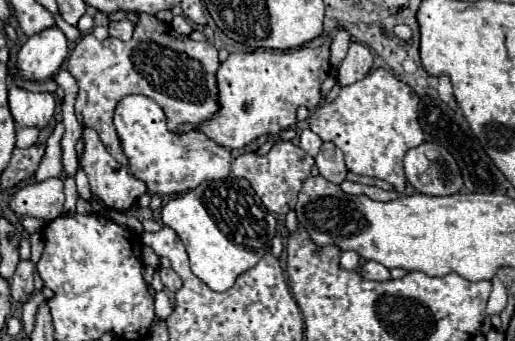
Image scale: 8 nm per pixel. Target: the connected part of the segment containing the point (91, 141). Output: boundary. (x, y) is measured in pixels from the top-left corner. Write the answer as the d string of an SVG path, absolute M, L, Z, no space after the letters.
M84 129L82 139L84 139L84 143L86 143L86 149L84 149L84 155L82 155L82 161L80 161L80 163L82 163L82 167L84 167L86 175L88 175L92 195L96 195L96 197L98 197L102 203L106 203L106 207L110 207L110 209L116 209L116 211L126 211L126 209L130 209L130 207L136 203L136 199L146 193L146 185L144 185L142 181L138 181L136 177L132 177L132 175L128 173L128 169L126 169L124 165L120 165L120 163L106 151L106 147L102 145L100 137L96 135L96 131Z

